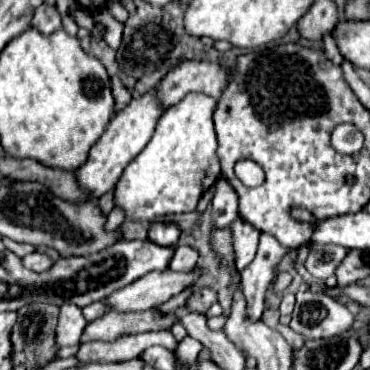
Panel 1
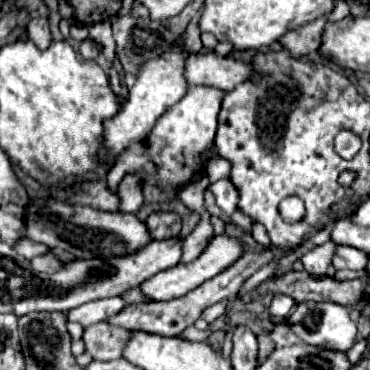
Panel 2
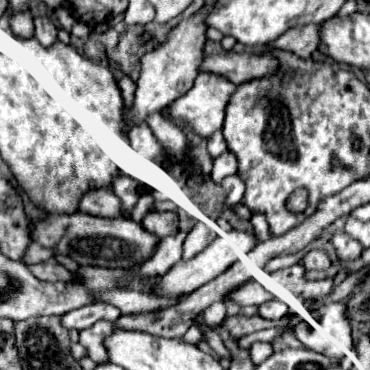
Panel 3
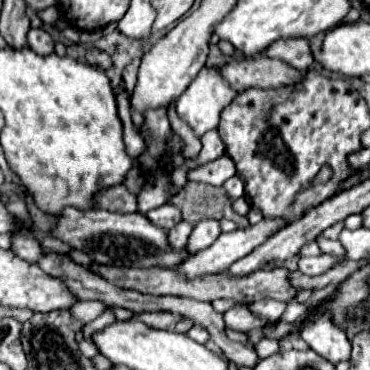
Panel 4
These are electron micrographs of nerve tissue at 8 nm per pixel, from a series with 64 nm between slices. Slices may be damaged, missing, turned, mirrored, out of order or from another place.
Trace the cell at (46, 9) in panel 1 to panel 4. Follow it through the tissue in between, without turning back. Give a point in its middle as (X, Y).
(41, 42)

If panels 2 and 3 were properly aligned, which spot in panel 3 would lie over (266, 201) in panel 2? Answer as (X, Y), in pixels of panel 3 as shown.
(270, 197)

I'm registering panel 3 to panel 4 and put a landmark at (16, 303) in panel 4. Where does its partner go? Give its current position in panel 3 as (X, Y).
(11, 308)

